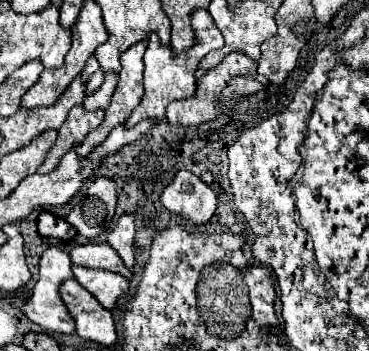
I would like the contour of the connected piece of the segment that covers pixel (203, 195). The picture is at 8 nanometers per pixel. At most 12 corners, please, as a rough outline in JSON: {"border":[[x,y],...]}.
{"border":[[181,170],[161,204],[195,228],[217,210],[217,194]]}

